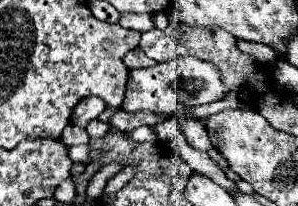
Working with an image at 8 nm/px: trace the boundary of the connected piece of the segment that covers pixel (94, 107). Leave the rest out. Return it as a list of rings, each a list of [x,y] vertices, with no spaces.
[[[98,97],[82,99],[82,103],[78,103],[78,107],[74,107],[72,123],[80,125],[80,127],[86,127],[92,119],[98,119],[104,109],[106,109],[106,103],[102,103]]]

